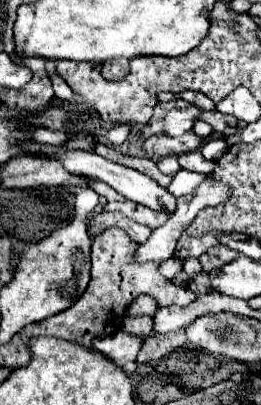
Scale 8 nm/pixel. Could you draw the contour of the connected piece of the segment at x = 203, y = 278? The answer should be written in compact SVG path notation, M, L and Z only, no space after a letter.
M196 273L193 279L189 282L188 288L197 296L201 297L213 291L208 281L208 273Z

